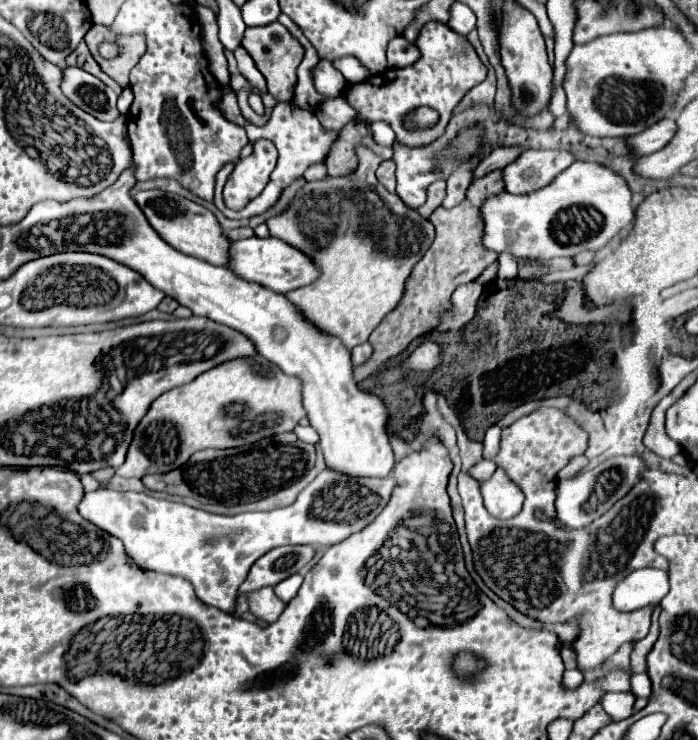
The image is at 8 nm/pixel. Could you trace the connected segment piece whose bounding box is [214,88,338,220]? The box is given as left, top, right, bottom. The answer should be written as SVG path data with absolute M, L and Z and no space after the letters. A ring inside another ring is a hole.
M222 88L222 98L220 98L220 104L218 104L220 112L224 112L224 118L226 120L232 120L234 124L240 124L240 128L246 130L250 142L258 140L258 138L268 138L276 144L278 148L278 164L276 164L276 172L270 176L270 182L268 186L264 188L264 192L254 198L244 210L240 212L232 212L228 210L224 204L222 204L222 188L226 184L226 178L230 176L230 172L234 170L236 162L228 162L222 166L222 170L216 174L216 196L214 196L214 204L216 208L230 220L242 220L242 218L254 218L254 216L260 216L264 214L266 210L270 210L280 194L284 192L284 188L288 188L292 182L296 182L298 178L304 176L304 172L312 166L312 164L318 164L318 162L326 162L328 158L328 148L332 148L332 140L336 140L338 132L328 132L326 128L322 128L320 120L312 114L312 112L306 112L306 110L300 110L300 108L294 108L292 102L278 102L278 106L274 108L270 120L264 124L264 126L256 126L252 124L250 120L244 118L244 114L240 112L240 106L236 102L236 94L230 90L230 88Z

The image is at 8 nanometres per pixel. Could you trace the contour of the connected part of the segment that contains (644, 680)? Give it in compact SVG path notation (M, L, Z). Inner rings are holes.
M632 674L632 694L636 698L648 698L651 695L652 684L646 674Z

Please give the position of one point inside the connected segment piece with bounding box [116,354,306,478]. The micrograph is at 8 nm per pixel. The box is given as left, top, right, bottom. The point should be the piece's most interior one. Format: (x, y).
(241, 401)

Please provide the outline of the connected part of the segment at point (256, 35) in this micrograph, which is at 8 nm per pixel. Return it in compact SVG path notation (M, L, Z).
M272 22L260 28L246 28L242 46L248 50L248 54L256 62L256 68L264 74L268 82L268 92L276 100L292 100L294 86L296 86L296 68L304 56L304 50L296 42L296 38L292 38L284 26L280 26L278 22Z

